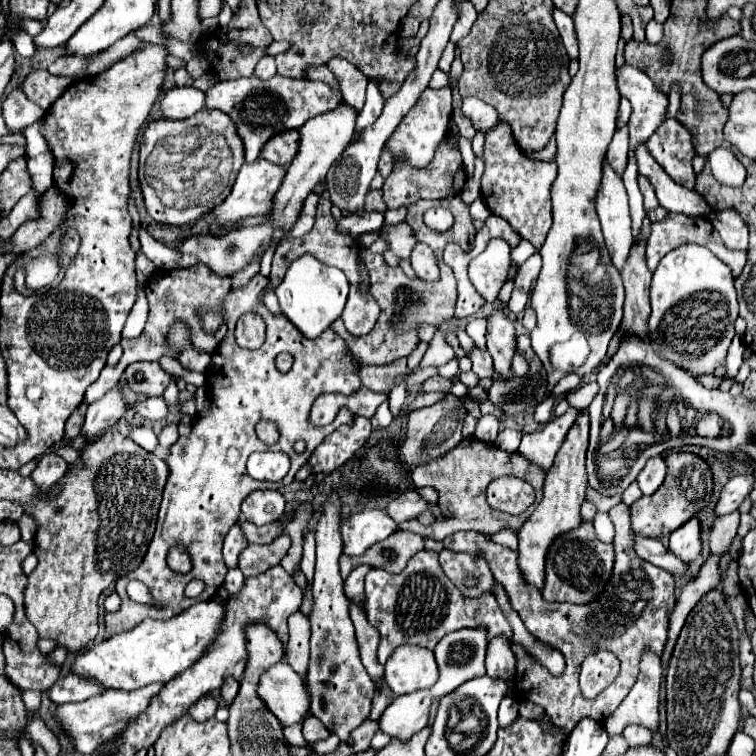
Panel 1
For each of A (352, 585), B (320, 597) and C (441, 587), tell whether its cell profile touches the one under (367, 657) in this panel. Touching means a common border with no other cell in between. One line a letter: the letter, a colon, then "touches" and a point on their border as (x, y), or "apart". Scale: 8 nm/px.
A: touches (357, 604)
B: touches (359, 650)
C: touches (379, 636)

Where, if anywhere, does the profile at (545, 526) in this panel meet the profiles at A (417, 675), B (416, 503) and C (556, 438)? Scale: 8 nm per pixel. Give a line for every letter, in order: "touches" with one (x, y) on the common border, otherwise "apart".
A: apart
B: apart
C: touches (562, 441)

